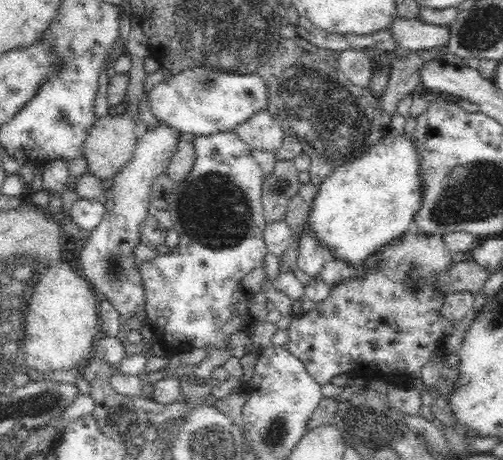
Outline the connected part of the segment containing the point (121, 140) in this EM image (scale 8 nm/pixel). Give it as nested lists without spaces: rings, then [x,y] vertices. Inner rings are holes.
[[[107,113],[98,118],[84,142],[83,156],[87,160],[87,172],[100,180],[114,177],[134,154],[138,137],[136,122],[132,121],[128,114],[113,116]]]

